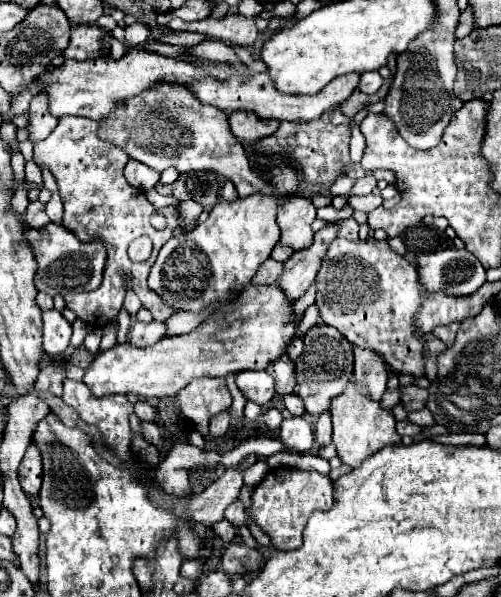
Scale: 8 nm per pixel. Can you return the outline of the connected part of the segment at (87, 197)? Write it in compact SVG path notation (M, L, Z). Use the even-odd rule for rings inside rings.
M62 116L62 118L58 120L58 126L52 130L52 134L50 134L46 140L34 144L34 162L40 164L40 168L50 168L50 172L54 174L54 178L56 178L56 182L58 182L60 198L62 198L62 202L64 202L62 226L66 228L66 218L68 218L68 230L70 230L78 240L82 240L84 244L100 240L100 242L106 246L108 258L106 258L106 268L104 268L102 284L100 284L94 292L68 294L66 300L64 300L64 302L66 302L66 308L70 308L72 312L76 312L76 316L78 316L80 320L84 320L84 322L88 322L88 324L92 324L92 326L106 326L106 324L110 324L112 320L116 320L116 316L118 316L118 312L120 312L120 308L122 308L124 294L126 294L126 290L124 290L124 274L132 276L132 290L134 290L136 296L140 298L142 306L152 312L154 320L164 322L164 320L168 320L172 314L182 312L182 310L178 310L178 308L168 306L168 304L166 304L158 294L154 294L154 292L148 288L148 284L146 284L148 272L150 272L152 264L156 262L156 256L158 256L158 252L160 252L160 248L162 248L162 246L154 244L154 240L166 240L166 242L168 242L168 240L172 238L172 232L174 232L174 230L178 230L178 228L180 228L180 230L186 230L186 228L182 226L182 222L180 222L182 212L180 212L178 204L160 208L160 212L162 212L162 214L166 216L166 220L168 220L168 226L166 226L166 230L162 230L162 232L154 230L154 228L150 226L150 222L148 222L148 214L154 212L154 206L146 200L144 194L140 196L140 192L138 192L136 188L132 188L132 186L126 182L124 174L122 174L122 168L126 166L128 160L130 160L130 158L128 158L126 152L122 152L122 148L118 148L118 146L114 146L114 144L110 144L110 142L102 142L102 140L98 138L98 126L96 126L96 122L92 122L92 120L88 120L88 118L78 118L78 116ZM138 236L150 236L152 244L154 244L152 256L150 256L144 264L134 264L134 262L128 258L128 252L126 252L126 250L128 250L128 242L132 242L132 240L138 238Z

